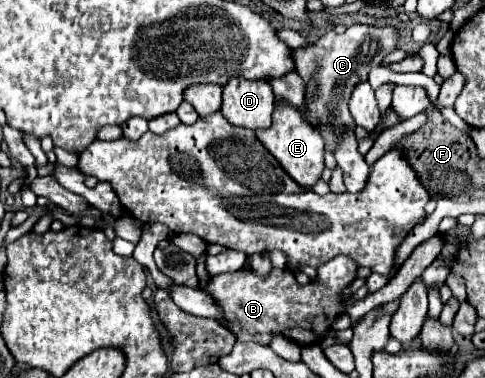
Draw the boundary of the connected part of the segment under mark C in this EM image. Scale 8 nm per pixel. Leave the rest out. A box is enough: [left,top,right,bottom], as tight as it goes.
[292,24,398,132]

